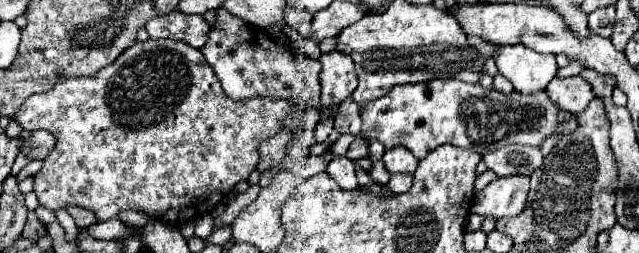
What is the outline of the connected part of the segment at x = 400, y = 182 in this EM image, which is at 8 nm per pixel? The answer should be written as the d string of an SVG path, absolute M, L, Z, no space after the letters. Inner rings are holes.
M392 174L390 182L388 182L388 188L394 192L394 194L402 194L402 192L408 192L412 186L412 176L400 176L400 174Z

